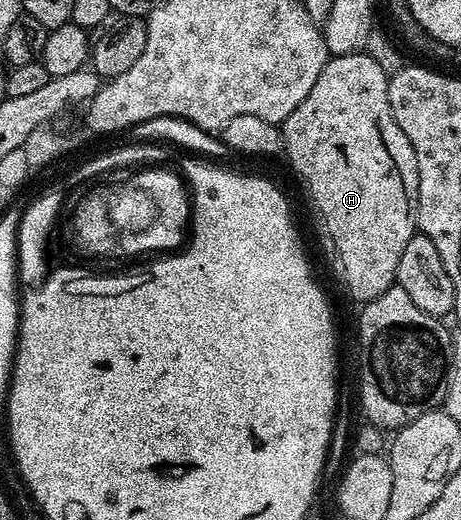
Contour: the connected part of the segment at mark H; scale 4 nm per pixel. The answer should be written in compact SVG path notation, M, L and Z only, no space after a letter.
M355 51L349 55L334 55L329 58L328 63L318 73L318 81L314 81L314 89L306 93L306 101L290 113L282 124L282 151L288 154L288 163L304 178L308 191L312 194L312 203L320 210L328 231L332 234L332 243L336 246L336 255L340 258L340 267L344 270L344 283L348 291L357 299L360 305L369 303L374 297L382 297L386 289L390 289L396 283L396 270L398 261L402 258L402 249L406 249L406 241L417 234L416 226L416 194L418 193L418 161L414 157L414 145L406 138L406 133L398 129L398 121L394 121L394 113L390 109L390 97L388 96L388 81L390 75L382 69L374 57L367 53Z

